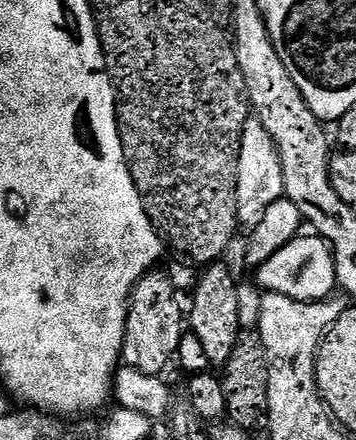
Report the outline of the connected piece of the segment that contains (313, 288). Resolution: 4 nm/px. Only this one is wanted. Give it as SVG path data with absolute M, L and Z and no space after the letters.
M297 235L290 244L282 247L282 251L278 251L278 255L270 255L270 259L255 270L254 281L261 290L309 303L329 300L332 292L337 292L336 259L328 242L319 235L304 236Z

